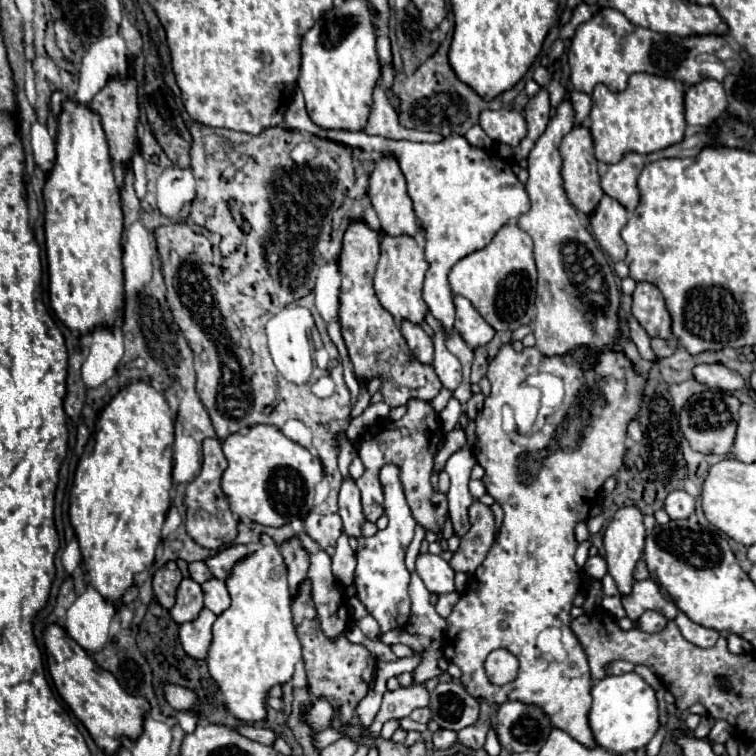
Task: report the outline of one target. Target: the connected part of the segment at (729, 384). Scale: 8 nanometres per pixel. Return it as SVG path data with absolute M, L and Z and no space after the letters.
M699 364L693 368L693 376L697 382L703 382L711 388L719 388L723 392L745 390L745 380L737 372L721 364Z

